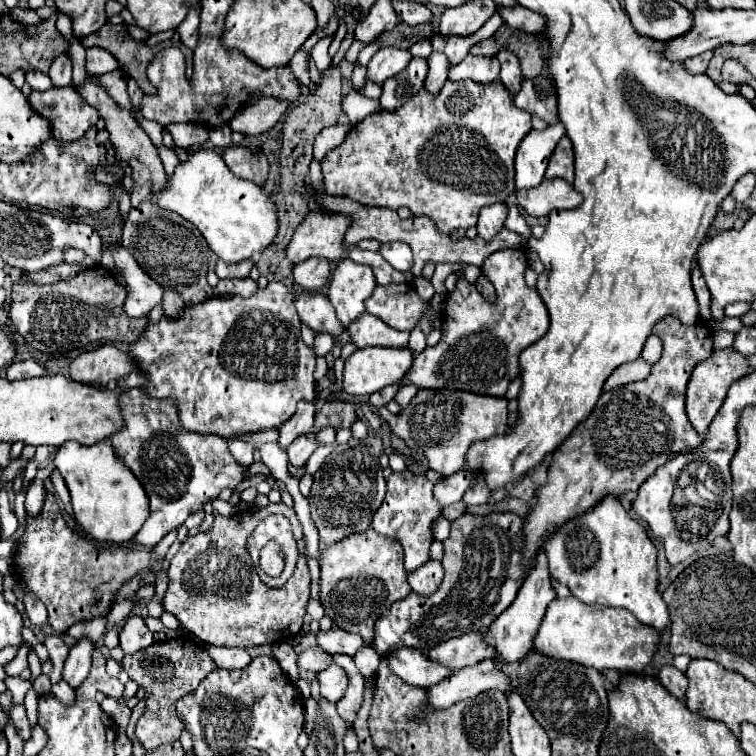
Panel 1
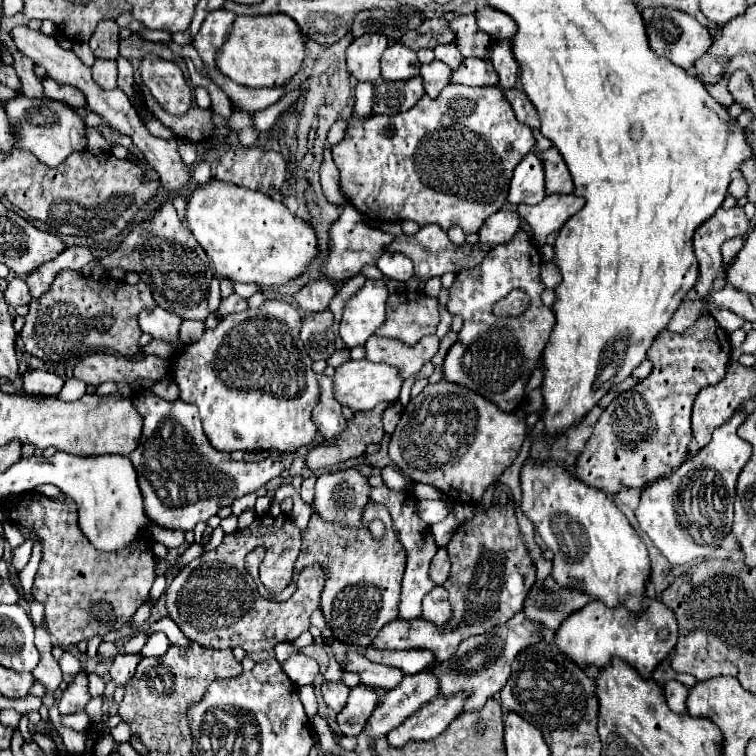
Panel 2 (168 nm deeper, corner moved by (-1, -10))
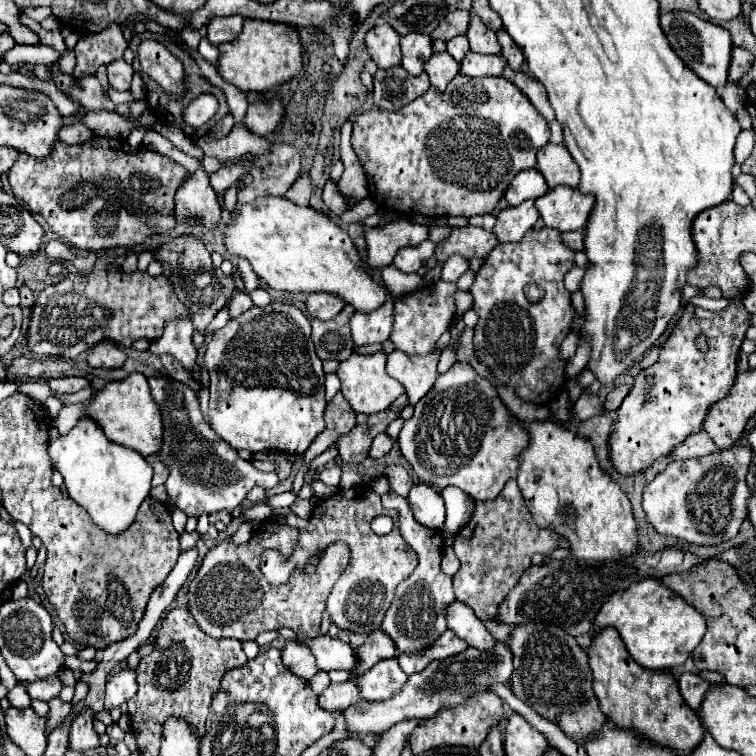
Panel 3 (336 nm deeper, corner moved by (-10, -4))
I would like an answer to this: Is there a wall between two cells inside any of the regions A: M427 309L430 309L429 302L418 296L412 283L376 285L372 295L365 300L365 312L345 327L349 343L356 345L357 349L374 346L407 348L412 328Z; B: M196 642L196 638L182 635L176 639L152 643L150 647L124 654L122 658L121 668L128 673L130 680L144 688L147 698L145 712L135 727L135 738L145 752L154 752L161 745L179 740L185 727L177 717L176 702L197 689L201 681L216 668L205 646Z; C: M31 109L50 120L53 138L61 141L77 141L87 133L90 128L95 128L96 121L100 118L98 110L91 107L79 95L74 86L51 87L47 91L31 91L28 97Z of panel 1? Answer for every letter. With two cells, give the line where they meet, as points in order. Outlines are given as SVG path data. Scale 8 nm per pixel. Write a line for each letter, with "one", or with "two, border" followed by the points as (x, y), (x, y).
A: two, border (365, 312), (377, 316), (397, 330), (406, 329), (410, 331)
B: one
C: one

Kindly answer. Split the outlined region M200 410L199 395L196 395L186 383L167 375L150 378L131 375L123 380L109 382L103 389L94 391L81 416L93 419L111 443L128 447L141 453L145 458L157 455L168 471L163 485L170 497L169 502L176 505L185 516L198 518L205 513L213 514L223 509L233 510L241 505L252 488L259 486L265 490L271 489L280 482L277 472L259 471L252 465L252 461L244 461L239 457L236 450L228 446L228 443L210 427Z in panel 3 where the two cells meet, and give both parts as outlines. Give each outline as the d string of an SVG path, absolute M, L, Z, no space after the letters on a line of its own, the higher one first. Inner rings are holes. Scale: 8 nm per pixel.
M131 375L123 380L109 382L103 389L94 391L81 416L93 419L111 443L128 447L145 458L157 455L160 451L163 438L162 417L158 405L152 399L146 376Z
M167 375L150 377L147 381L163 423L161 448L157 453L157 458L168 471L163 485L170 497L169 502L185 516L198 518L205 513L233 510L241 505L252 488L259 486L265 490L271 489L280 482L277 472L259 471L252 461L244 461L236 450L218 436L200 411L199 395L186 383Z

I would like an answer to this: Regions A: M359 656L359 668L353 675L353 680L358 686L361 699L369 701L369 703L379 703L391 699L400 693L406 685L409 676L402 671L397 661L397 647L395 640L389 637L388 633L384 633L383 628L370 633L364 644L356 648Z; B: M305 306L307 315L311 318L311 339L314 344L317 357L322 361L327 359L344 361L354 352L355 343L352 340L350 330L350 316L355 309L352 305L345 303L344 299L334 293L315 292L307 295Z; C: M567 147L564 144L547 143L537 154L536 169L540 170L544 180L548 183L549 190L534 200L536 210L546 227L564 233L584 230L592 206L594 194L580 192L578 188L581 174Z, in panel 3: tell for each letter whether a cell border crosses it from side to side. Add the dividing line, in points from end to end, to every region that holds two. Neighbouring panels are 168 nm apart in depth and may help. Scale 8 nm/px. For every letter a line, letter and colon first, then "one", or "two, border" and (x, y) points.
A: two, border (396, 656), (383, 658), (365, 671), (355, 673)
B: two, border (346, 303), (329, 319), (311, 318)
C: two, border (576, 188), (559, 185), (549, 189)

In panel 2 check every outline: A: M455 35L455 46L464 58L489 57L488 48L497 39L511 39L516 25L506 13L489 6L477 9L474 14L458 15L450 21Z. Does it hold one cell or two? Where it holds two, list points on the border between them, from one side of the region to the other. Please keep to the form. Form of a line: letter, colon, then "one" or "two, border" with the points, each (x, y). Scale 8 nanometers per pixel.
A: two, border (474, 14), (476, 24), (493, 40)

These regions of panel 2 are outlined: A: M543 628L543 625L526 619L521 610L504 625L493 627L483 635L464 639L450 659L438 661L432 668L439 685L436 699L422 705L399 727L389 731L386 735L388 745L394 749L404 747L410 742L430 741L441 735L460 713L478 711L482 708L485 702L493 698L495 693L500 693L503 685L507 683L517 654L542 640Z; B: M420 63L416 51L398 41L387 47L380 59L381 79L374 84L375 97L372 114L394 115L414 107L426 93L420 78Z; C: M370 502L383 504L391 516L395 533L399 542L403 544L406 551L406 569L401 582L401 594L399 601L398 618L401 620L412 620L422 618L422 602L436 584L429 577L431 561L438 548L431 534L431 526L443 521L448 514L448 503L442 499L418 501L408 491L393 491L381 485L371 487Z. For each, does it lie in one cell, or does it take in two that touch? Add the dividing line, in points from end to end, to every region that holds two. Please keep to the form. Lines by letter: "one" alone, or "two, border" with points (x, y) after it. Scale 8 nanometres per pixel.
A: two, border (438, 696), (447, 697), (461, 691), (465, 695), (462, 711)
B: two, border (419, 76), (396, 80), (381, 79)
C: two, border (417, 500), (415, 504), (417, 514), (430, 526)

